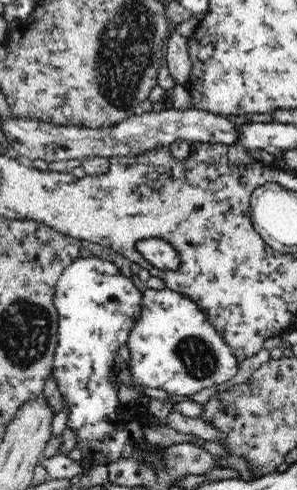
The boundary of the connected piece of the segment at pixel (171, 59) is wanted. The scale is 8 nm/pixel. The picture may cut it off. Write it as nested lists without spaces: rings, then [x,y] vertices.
[[[171,32],[166,41],[166,67],[176,83],[186,83],[192,73],[193,63],[189,52],[189,38]]]

